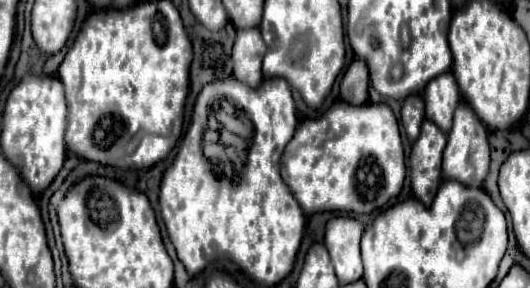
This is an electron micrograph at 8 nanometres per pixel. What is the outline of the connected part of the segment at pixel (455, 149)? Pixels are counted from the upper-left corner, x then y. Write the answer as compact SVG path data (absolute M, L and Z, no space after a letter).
M462 101L454 113L454 125L448 133L448 145L444 149L442 159L442 175L444 179L454 179L466 187L482 187L490 167L490 147L488 147L488 129L482 121L470 111L470 107Z

